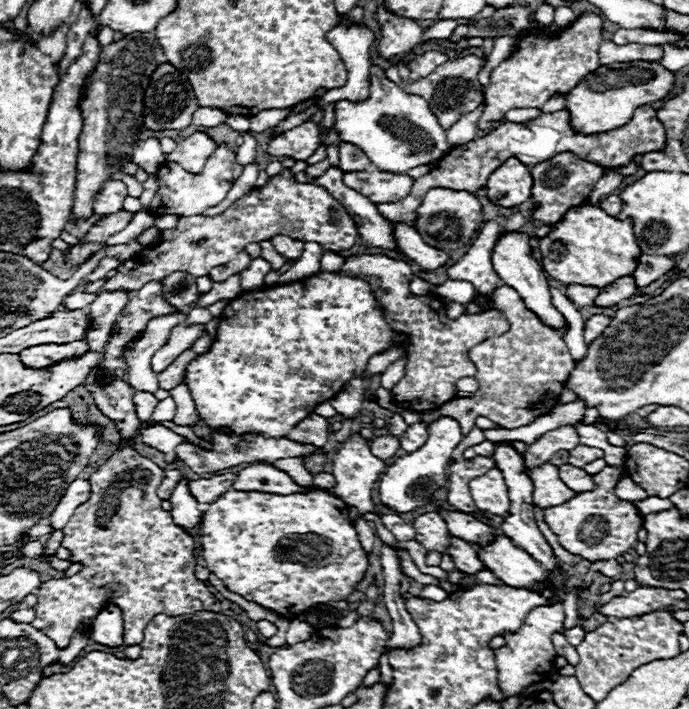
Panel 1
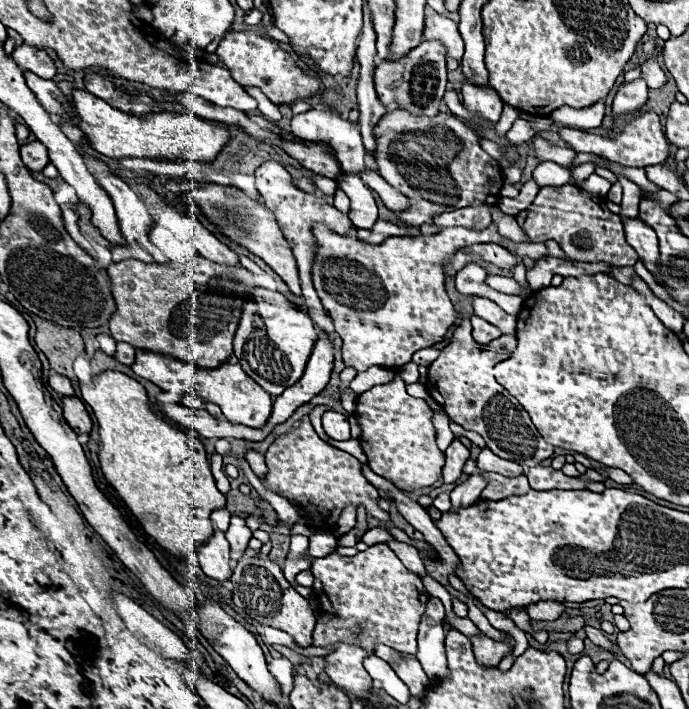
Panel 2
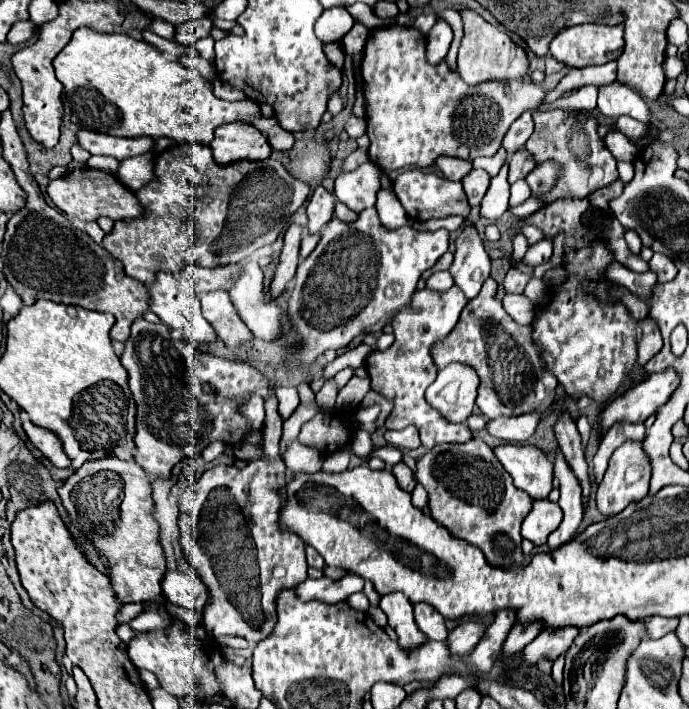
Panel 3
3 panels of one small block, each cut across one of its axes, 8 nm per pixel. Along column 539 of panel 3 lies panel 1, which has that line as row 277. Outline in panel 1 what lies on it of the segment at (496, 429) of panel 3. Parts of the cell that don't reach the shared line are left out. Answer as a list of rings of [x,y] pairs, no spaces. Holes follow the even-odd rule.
[[[414,276],[414,280],[410,282],[410,290],[412,290],[414,294],[418,294],[418,296],[426,296],[426,294],[432,294],[432,292],[436,290],[436,286],[430,284],[430,282],[426,282],[424,278]]]

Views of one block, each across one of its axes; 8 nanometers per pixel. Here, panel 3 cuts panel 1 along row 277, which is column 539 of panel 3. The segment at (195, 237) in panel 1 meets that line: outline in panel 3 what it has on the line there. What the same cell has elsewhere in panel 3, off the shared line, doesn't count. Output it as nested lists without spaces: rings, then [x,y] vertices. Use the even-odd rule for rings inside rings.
[[[550,110],[550,112],[534,112],[534,124],[536,124],[536,130],[534,130],[534,134],[530,136],[530,140],[524,146],[526,152],[532,152],[532,158],[536,160],[536,166],[540,166],[544,162],[556,162],[556,164],[560,164],[560,170],[558,170],[560,176],[556,178],[554,188],[548,190],[546,194],[536,196],[544,204],[552,204],[552,202],[562,200],[562,198],[584,198],[584,196],[590,196],[592,192],[596,192],[598,188],[604,188],[604,186],[608,186],[608,184],[612,184],[612,182],[618,180],[616,160],[610,154],[610,150],[606,148],[604,140],[596,134],[596,128],[598,128],[596,118],[590,118],[586,124],[582,124],[576,118],[568,118],[564,110]]]

